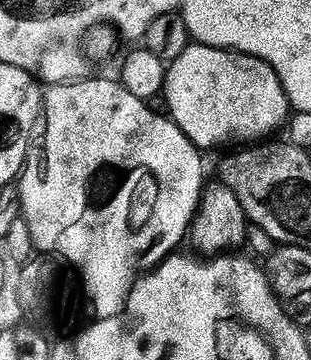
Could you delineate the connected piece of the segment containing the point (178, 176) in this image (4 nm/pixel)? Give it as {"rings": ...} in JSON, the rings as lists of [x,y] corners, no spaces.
{"rings":[[[89,76],[78,78],[74,82],[53,82],[42,94],[42,130],[44,139],[40,146],[44,151],[40,154],[40,166],[29,161],[18,178],[20,187],[20,208],[24,214],[34,212],[40,207],[46,207],[48,202],[54,202],[55,210],[64,206],[70,208],[80,203],[84,198],[84,178],[100,166],[100,162],[148,162],[156,174],[160,174],[160,182],[128,182],[128,186],[136,186],[136,206],[144,214],[144,220],[152,220],[152,244],[156,238],[156,246],[152,250],[152,260],[166,252],[182,234],[186,220],[195,218],[192,206],[196,200],[196,192],[204,190],[204,162],[200,159],[201,151],[183,134],[172,121],[171,117],[151,110],[147,101],[128,92],[126,87],[112,78],[95,78]]]}

